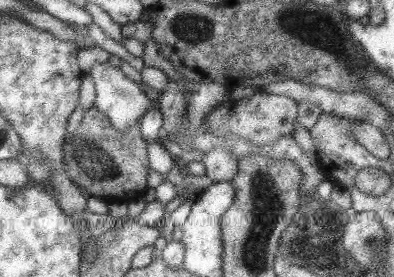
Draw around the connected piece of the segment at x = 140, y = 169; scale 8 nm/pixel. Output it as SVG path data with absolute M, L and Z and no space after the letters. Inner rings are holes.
M94 108L84 114L74 132L63 144L63 164L69 180L89 197L111 203L125 203L142 198L147 189L147 144L140 137L138 124L126 130L114 130L106 116Z

